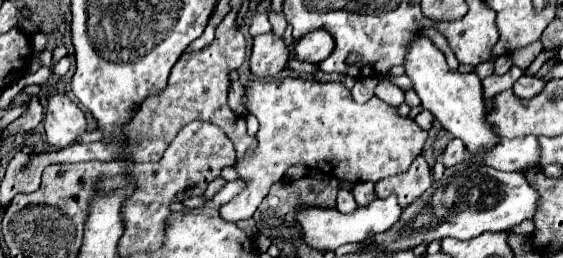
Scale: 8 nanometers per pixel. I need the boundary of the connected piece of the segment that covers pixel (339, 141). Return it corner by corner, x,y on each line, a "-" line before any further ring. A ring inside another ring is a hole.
284,77
284,79
278,81
278,83
276,83
276,81
266,81
266,83
262,83
260,79
254,79
254,81
248,81
246,87
244,87
244,107
246,107
248,113
252,113
252,115
260,121
260,131
256,133
256,139
258,139
256,153
248,155
248,159
236,163
236,169
238,169
240,177
246,179
246,183
248,183
246,191
242,191
236,199
232,199
230,203
226,203
226,205
220,207
220,217
222,217
224,221
230,221
230,223
238,223
238,221
242,221
242,219
250,219
250,217
254,215
256,207
260,205
262,197
268,195
268,189
270,189
276,181
282,179
284,171
286,171
290,165
300,163
300,165
304,165
304,167
320,169
320,171
324,171
324,173
328,173
328,175
334,175
334,177
338,177
338,179
346,179
346,181
354,181
354,183
358,183
358,181
372,181
372,183
376,183
376,181
380,181
380,179
384,179
384,177
388,177
388,175
396,175
396,173
406,171
408,165
414,161
414,157
422,153
424,141
426,141
426,137
428,137
428,133
426,133
422,127
418,127
412,119
398,117
398,115
396,115
396,109
394,109
392,105
386,105
386,103
380,101
378,97
372,97
372,99
370,99
368,103
364,103
364,105
356,103
356,101
352,99
350,91
348,91
344,85
340,85
340,83
318,83
318,81
310,81
310,79
302,79
302,77

